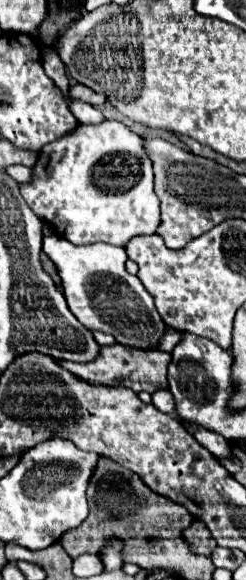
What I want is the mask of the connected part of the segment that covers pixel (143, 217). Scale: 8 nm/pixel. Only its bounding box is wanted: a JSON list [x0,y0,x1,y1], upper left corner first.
[21,120,159,246]

